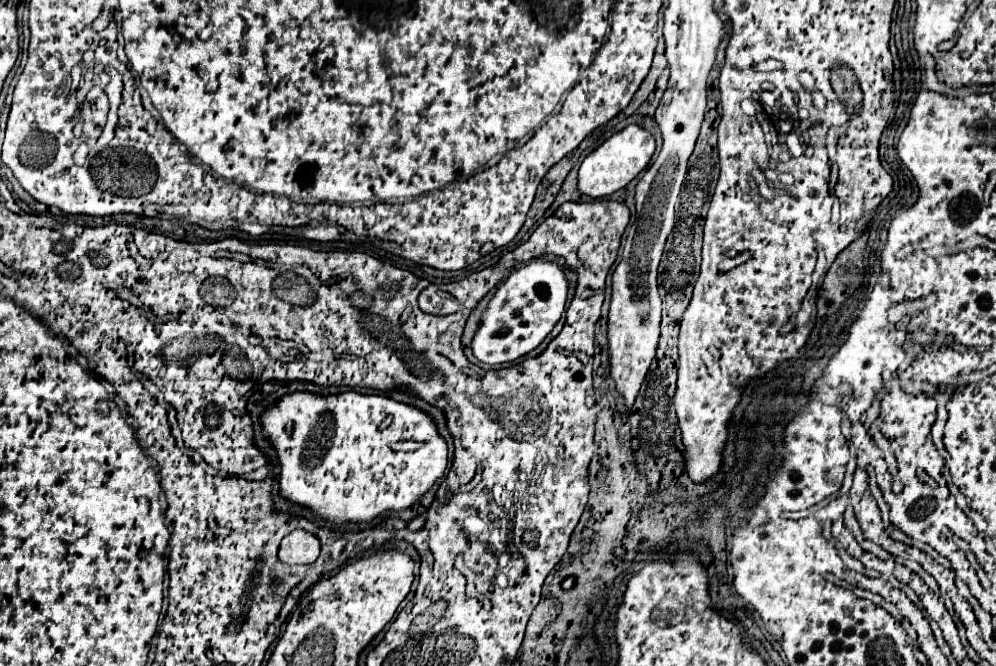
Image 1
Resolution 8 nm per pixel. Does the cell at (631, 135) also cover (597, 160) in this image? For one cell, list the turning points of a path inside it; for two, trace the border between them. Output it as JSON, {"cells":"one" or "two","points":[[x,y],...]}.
{"cells":"one","points":[[615,150]]}

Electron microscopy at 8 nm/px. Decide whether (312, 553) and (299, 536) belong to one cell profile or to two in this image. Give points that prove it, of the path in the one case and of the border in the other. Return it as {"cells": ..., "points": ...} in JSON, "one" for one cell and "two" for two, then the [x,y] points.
{"cells":"one","points":[[308,544]]}

